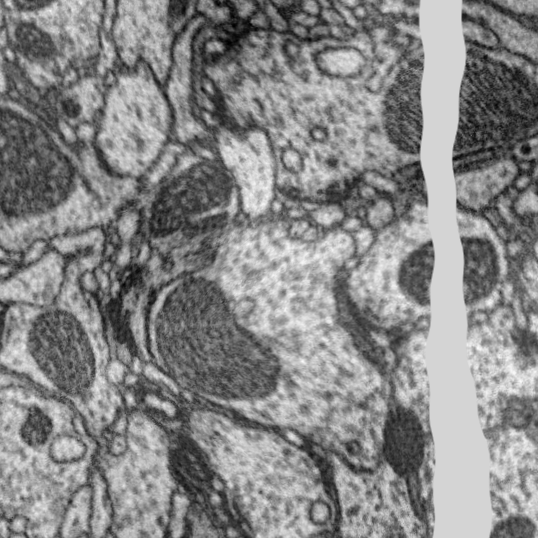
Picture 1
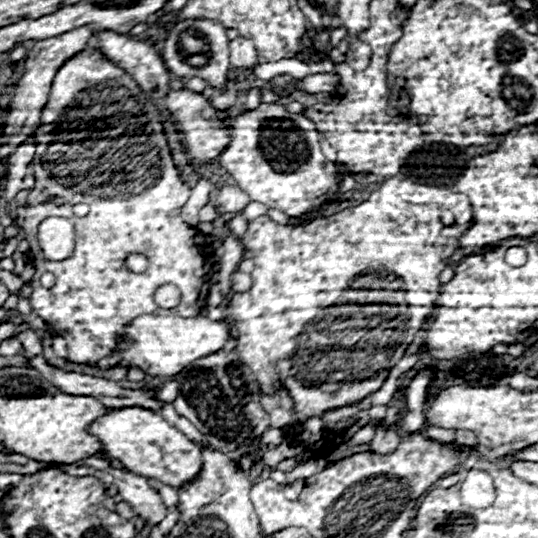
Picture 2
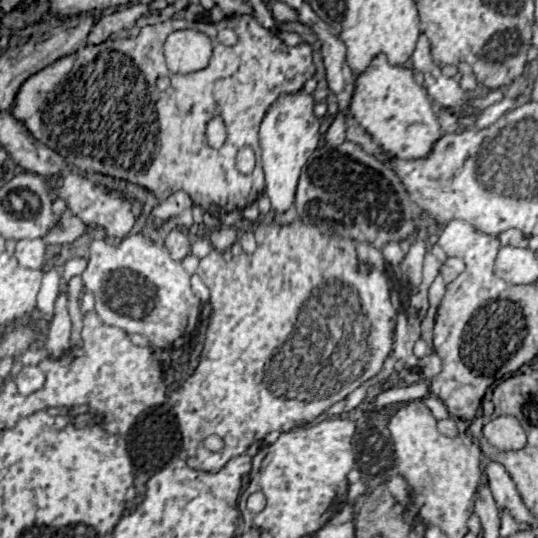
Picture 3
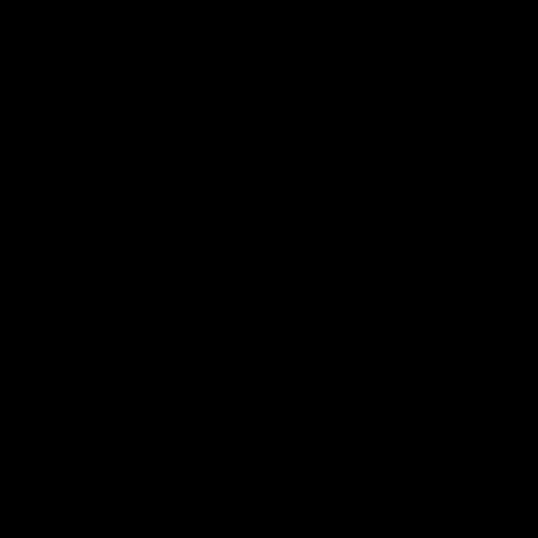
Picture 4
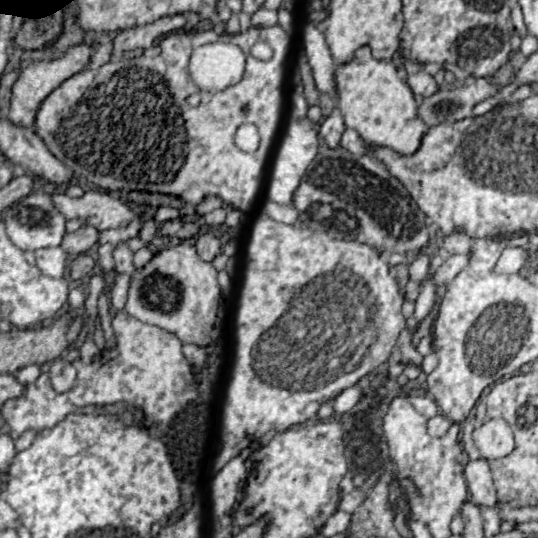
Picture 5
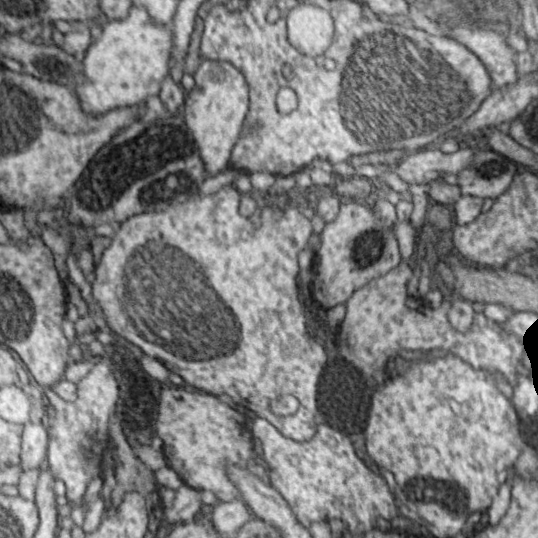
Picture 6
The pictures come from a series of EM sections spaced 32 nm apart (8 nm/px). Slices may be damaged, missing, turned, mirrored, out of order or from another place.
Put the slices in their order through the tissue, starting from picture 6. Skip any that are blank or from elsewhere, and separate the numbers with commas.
6, 5, 3, 2, 1

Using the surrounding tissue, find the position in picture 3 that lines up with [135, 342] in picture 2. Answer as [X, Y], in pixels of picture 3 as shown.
[287, 117]

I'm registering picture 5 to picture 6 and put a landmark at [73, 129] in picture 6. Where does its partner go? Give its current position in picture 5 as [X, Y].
[425, 165]

